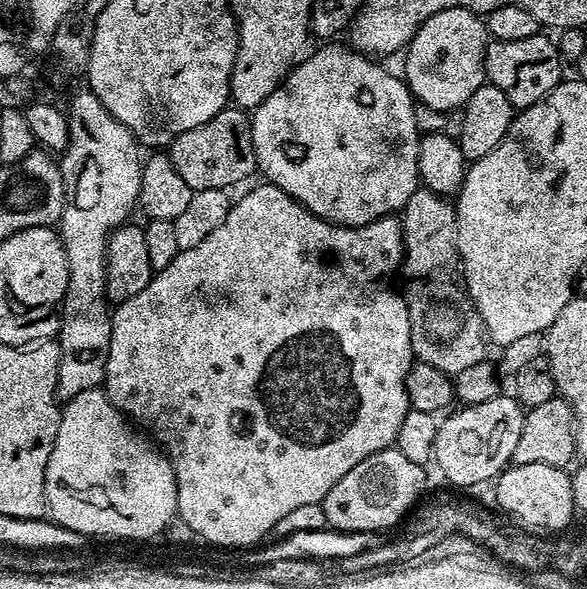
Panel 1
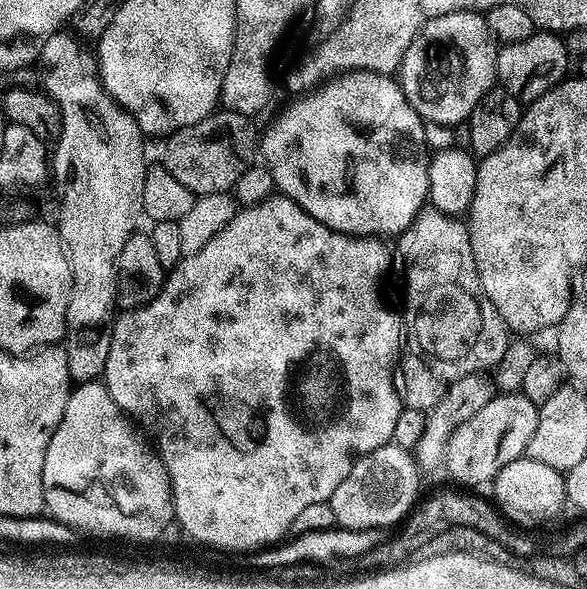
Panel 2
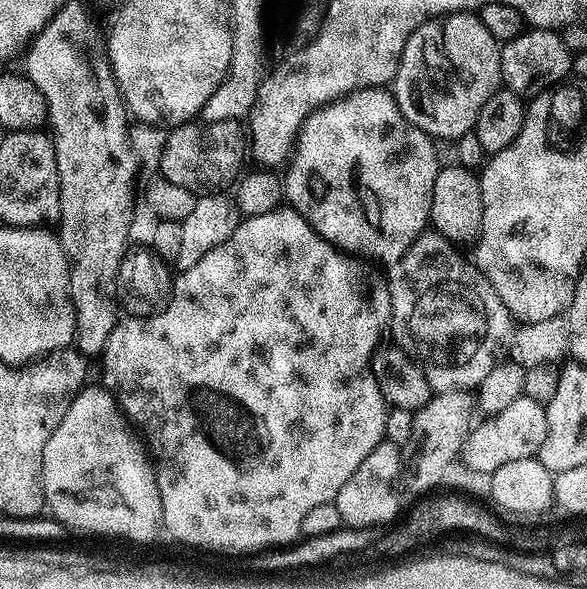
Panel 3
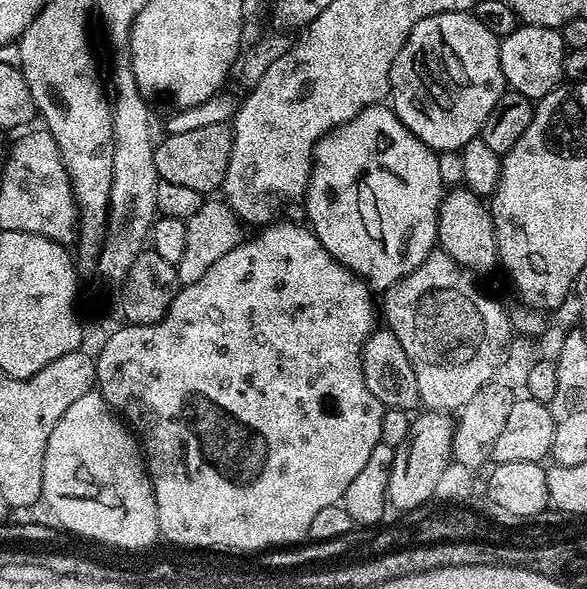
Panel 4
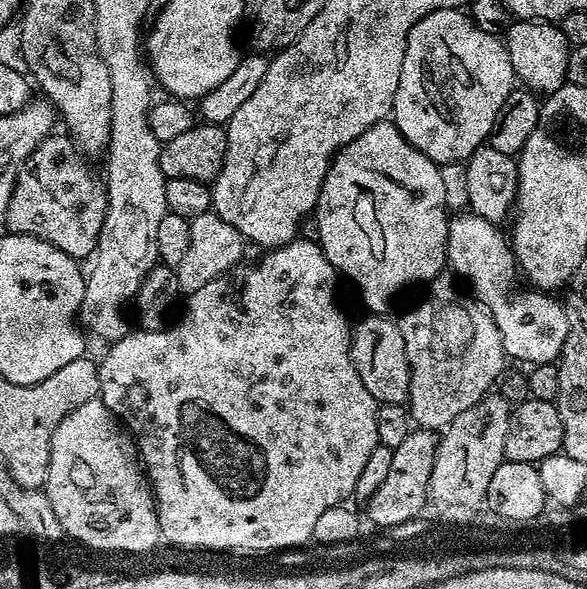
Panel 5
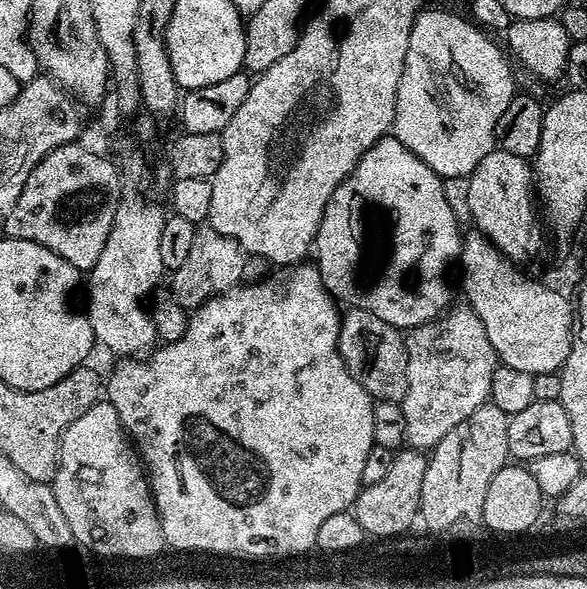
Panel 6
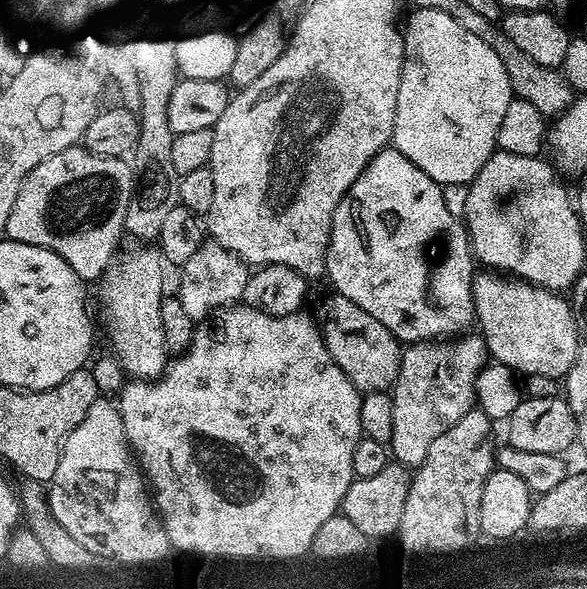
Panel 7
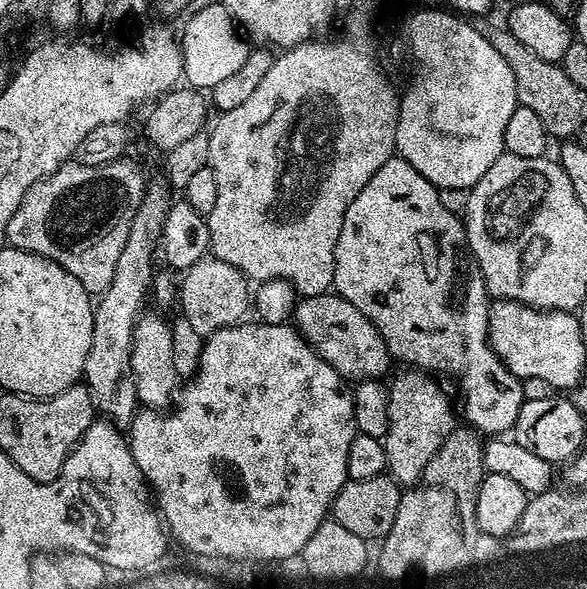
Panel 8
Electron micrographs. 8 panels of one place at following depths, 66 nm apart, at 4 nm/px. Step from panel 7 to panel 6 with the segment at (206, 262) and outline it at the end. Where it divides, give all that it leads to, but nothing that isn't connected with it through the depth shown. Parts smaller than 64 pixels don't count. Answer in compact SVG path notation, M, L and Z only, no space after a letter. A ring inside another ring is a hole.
M211 226L197 227L194 243L190 246L190 255L186 257L186 262L182 262L182 266L171 273L172 296L186 310L199 308L210 298L229 292L245 279L244 259L245 250L234 238L226 238L226 234L220 234Z

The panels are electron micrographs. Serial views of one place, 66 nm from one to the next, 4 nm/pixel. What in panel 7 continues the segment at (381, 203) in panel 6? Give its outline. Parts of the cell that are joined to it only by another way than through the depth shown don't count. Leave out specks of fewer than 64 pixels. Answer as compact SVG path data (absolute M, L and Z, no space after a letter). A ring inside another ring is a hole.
M386 147L378 153L374 159L362 170L362 174L350 186L348 193L342 198L338 210L334 212L332 219L332 233L329 238L328 253L325 255L325 273L326 280L333 284L335 295L350 298L354 306L362 306L366 314L371 314L377 320L394 334L394 338L399 340L401 345L409 346L412 344L427 344L445 338L455 338L469 331L468 327L473 327L476 319L476 306L472 297L472 278L474 275L474 253L472 250L472 241L468 239L467 227L462 223L461 217L450 214L446 210L446 198L441 184L434 182L430 174L418 170L410 158L403 156L400 151L394 147Z

